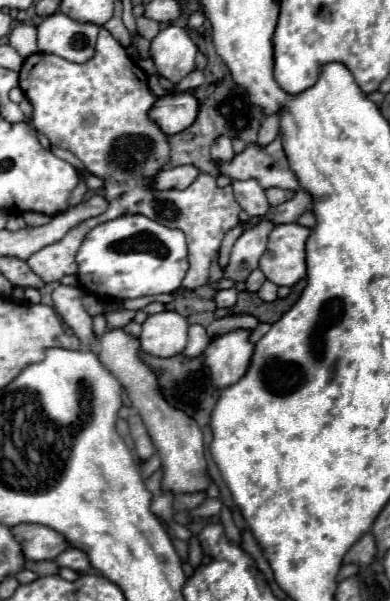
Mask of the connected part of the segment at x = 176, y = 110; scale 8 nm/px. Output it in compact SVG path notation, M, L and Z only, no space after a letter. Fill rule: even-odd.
M192 92L166 94L156 100L150 118L168 134L178 134L194 124L198 116L198 98Z

